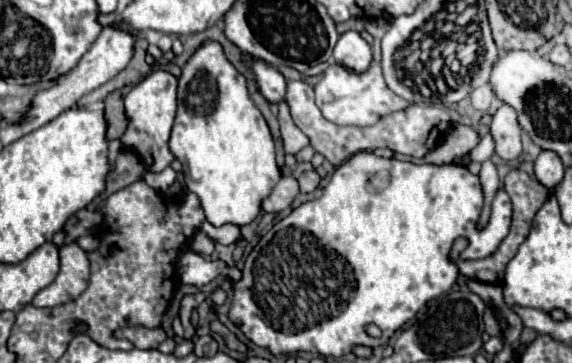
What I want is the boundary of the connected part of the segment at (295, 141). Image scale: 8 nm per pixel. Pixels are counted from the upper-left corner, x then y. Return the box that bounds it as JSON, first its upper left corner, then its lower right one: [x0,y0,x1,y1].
[279,103,309,153]

